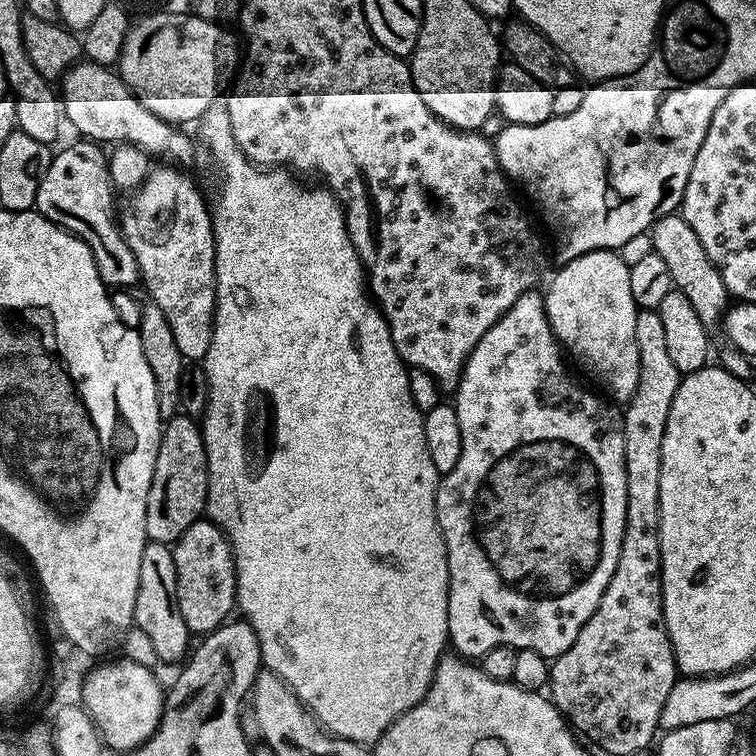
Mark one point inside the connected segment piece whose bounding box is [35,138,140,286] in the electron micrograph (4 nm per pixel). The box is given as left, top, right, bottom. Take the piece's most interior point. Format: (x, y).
(76, 194)

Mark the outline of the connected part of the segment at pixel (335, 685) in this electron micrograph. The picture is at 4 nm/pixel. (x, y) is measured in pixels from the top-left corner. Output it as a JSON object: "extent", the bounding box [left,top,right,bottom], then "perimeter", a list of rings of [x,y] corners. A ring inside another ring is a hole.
{"extent":[198,107,450,746],"perimeter":[[[227,107],[211,108],[198,122],[199,128],[199,143],[208,147],[220,171],[220,189],[216,192],[216,201],[210,204],[216,275],[214,334],[210,350],[202,361],[208,379],[208,408],[202,417],[208,472],[206,516],[228,535],[232,544],[232,557],[236,563],[236,608],[258,634],[263,667],[288,683],[292,693],[332,735],[372,746],[402,713],[422,702],[426,690],[430,690],[440,657],[445,655],[450,644],[448,555],[436,517],[436,487],[440,485],[442,476],[436,471],[430,450],[426,447],[424,413],[414,406],[414,398],[410,398],[408,368],[394,346],[387,318],[382,315],[366,287],[364,265],[360,263],[360,256],[348,233],[340,201],[327,187],[303,188],[295,175],[284,170],[265,170],[247,160],[238,142],[234,142]],[[238,386],[264,388],[276,403],[280,444],[276,444],[276,453],[267,453],[272,458],[272,464],[267,464],[264,476],[254,475],[250,468],[248,472],[249,445],[241,439],[240,431],[236,428],[241,407],[238,403]]]}

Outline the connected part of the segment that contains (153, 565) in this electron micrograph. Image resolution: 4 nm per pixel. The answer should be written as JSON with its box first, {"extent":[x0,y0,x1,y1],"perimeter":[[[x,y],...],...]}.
{"extent":[134,543,190,661],"perimeter":[[[148,543],[142,550],[142,570],[138,574],[138,598],[134,606],[135,627],[146,631],[151,639],[157,658],[183,661],[189,655],[188,639],[190,633],[186,622],[182,622],[182,610],[178,610],[178,586],[174,574],[172,549],[167,544]]]}

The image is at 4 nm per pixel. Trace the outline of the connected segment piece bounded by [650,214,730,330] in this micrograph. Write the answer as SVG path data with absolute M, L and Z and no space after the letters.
M673 214L656 221L650 229L650 235L652 251L658 254L658 258L666 261L675 291L686 294L686 298L690 298L690 306L694 306L694 311L698 313L698 318L702 318L709 330L715 329L715 324L717 327L723 321L724 314L730 307L730 293L726 282L722 282L722 274L718 274L706 250L702 250L698 234L690 230L683 216Z

